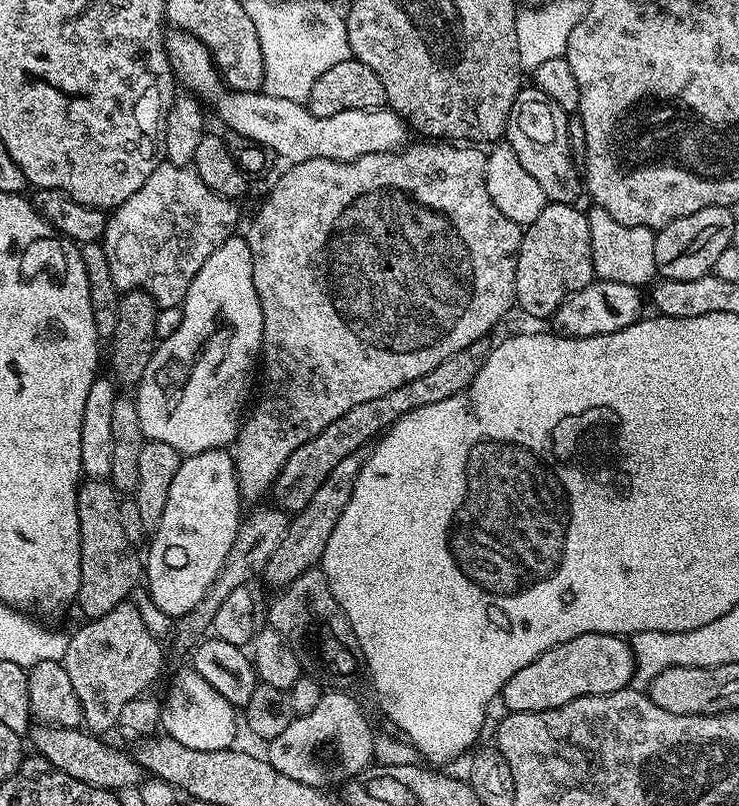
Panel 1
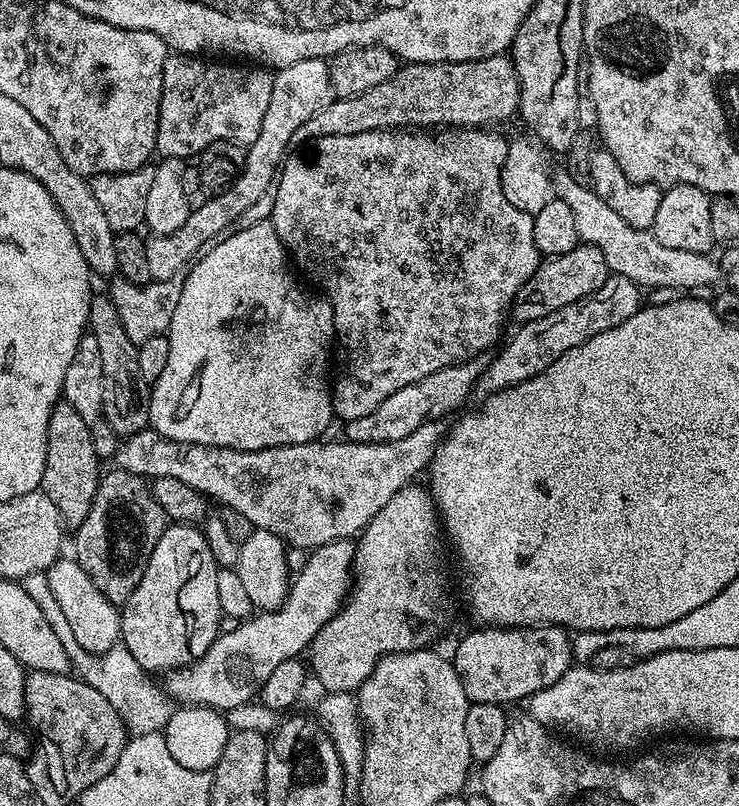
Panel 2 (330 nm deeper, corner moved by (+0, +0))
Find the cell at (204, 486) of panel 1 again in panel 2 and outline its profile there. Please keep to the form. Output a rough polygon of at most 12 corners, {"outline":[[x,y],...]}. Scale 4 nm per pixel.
{"outline":[[169,523],[120,613],[146,673],[221,633],[219,573],[196,524]]}

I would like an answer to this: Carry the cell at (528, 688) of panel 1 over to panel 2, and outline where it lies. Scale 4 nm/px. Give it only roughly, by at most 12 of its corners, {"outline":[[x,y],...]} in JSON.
{"outline":[[555,624],[480,626],[451,657],[474,704],[509,706],[573,667]]}

